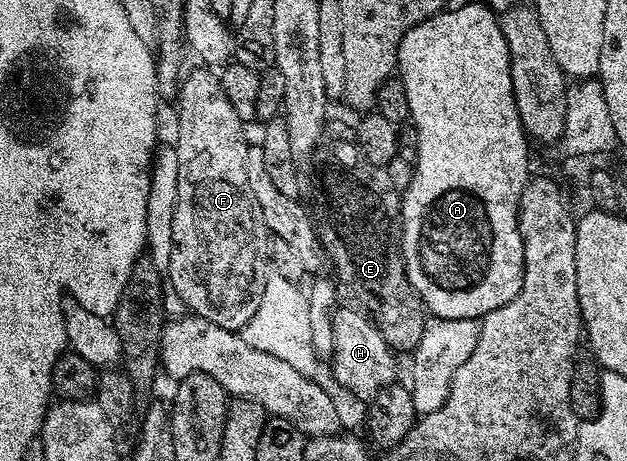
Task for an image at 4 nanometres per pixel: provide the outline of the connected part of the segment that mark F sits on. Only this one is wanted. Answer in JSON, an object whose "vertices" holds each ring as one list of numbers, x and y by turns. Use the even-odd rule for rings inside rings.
{"vertices":[[199,68,183,75,178,91,178,103,180,102,180,115,176,118,176,203,172,206,172,251,168,254,168,270,166,266,166,282,171,293,179,296,181,303,188,306,193,315,205,318,214,324,218,324,227,330,243,331,244,326,258,312,258,304,262,300,264,291,264,279,266,277,266,255,268,252,269,233,266,224,262,220,262,212,258,208,258,200,254,200,254,192,250,192,250,180,246,180,246,152,249,143,244,142,245,123,241,122,238,112,226,100,226,94,222,92,222,84,219,77,211,69]]}

